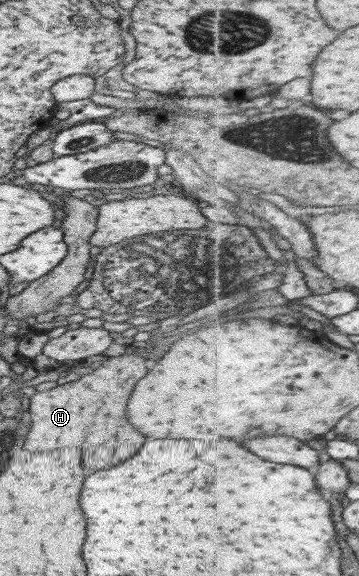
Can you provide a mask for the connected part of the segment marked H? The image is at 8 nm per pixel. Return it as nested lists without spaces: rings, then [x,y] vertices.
[[[136,348],[127,349],[119,357],[105,358],[101,366],[75,381],[32,393],[28,409],[31,420],[30,431],[26,433],[22,449],[26,451],[60,451],[60,447],[68,447],[68,451],[78,449],[80,463],[84,463],[86,475],[90,475],[94,469],[98,471],[116,465],[134,455],[140,449],[144,435],[140,435],[130,427],[130,423],[126,423],[124,407],[134,383],[144,377],[142,369],[138,369],[142,367],[142,359],[146,359],[142,351],[138,353]]]

